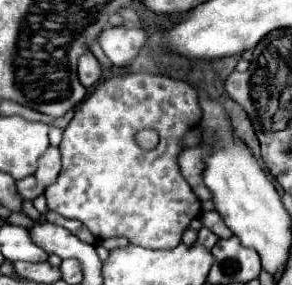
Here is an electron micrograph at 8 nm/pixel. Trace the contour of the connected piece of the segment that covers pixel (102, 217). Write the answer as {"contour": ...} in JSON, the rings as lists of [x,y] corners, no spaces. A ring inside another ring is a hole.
{"contour":[[[143,72],[117,74],[97,84],[95,90],[75,108],[73,120],[63,130],[59,146],[63,168],[57,182],[45,188],[49,210],[65,218],[81,220],[97,238],[125,236],[131,244],[159,250],[179,246],[189,222],[201,214],[201,200],[181,176],[177,158],[183,150],[183,136],[199,124],[201,116],[203,110],[199,106],[197,90],[169,76]],[[143,128],[151,128],[159,134],[159,144],[153,150],[141,150],[135,142],[135,134]]]}

